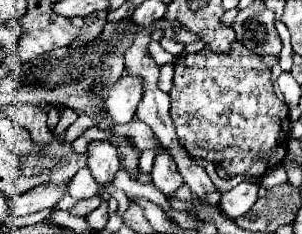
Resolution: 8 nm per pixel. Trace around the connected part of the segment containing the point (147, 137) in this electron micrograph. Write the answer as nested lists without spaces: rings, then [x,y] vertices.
[[[132,120],[127,124],[116,124],[113,126],[113,134],[130,136],[141,152],[147,149],[156,151],[162,146],[151,128],[141,120]]]

